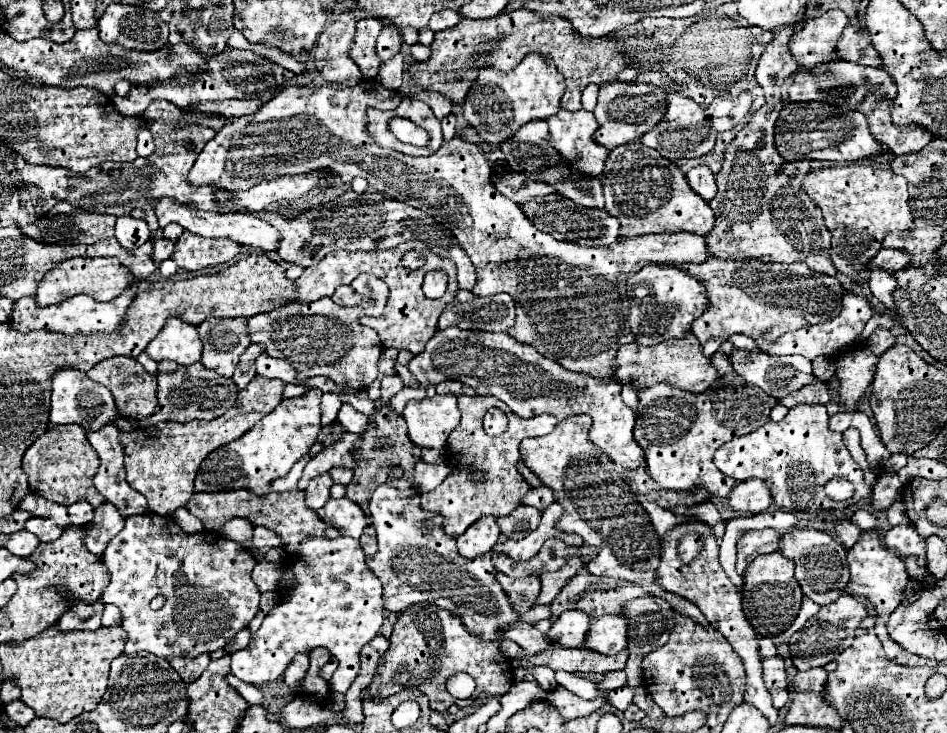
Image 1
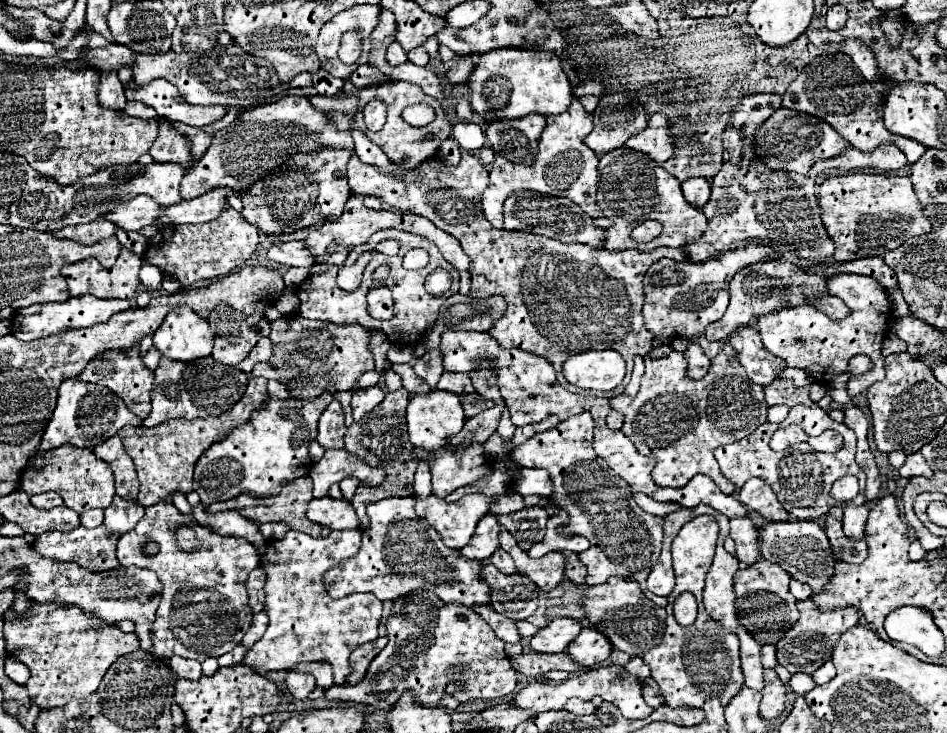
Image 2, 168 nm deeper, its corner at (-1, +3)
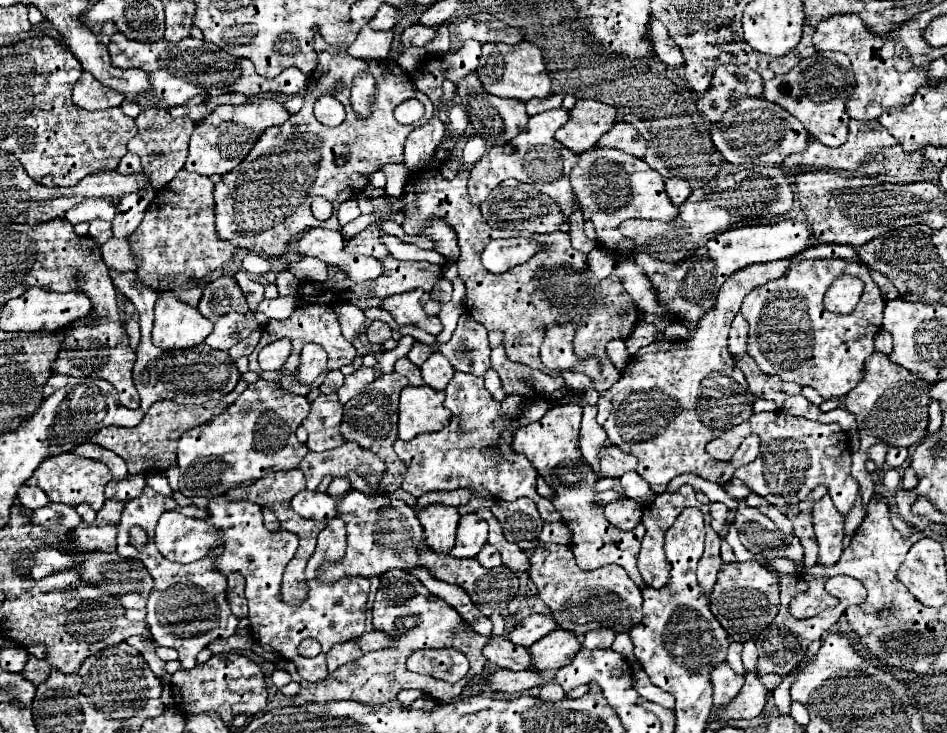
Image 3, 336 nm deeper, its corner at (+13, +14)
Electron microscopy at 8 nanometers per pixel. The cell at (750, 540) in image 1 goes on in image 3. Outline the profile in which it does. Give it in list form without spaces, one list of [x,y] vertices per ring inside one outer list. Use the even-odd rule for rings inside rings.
[[[712,503],[710,505],[710,525],[716,533],[720,533],[728,519],[728,507],[724,503]]]

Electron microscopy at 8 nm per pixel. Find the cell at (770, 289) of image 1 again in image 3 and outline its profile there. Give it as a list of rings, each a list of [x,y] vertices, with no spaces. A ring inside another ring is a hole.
[[[840,277],[836,279],[830,289],[824,295],[824,307],[832,313],[852,313],[860,295],[862,295],[864,283],[856,277]]]

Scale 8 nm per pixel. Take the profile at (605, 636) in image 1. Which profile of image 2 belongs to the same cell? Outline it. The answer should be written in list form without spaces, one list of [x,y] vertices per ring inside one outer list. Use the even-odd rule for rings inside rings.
[[[582,628],[574,642],[568,644],[566,652],[574,662],[590,668],[594,664],[604,662],[610,656],[612,644],[606,640],[606,636],[594,632],[594,628]]]

